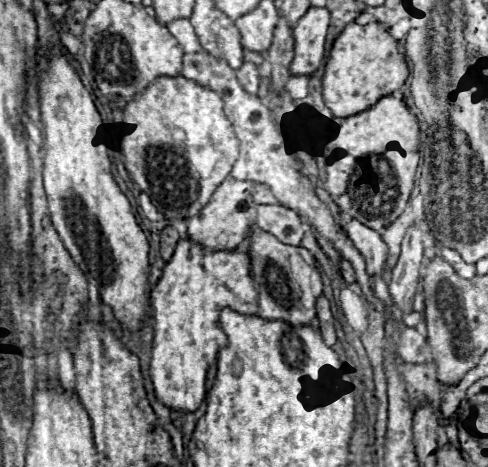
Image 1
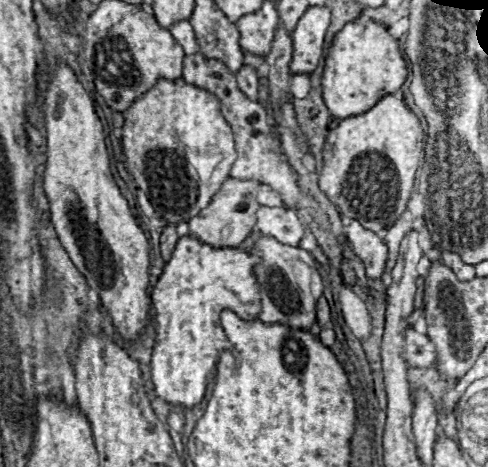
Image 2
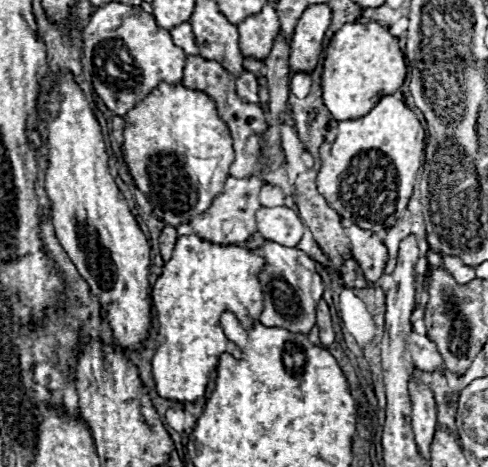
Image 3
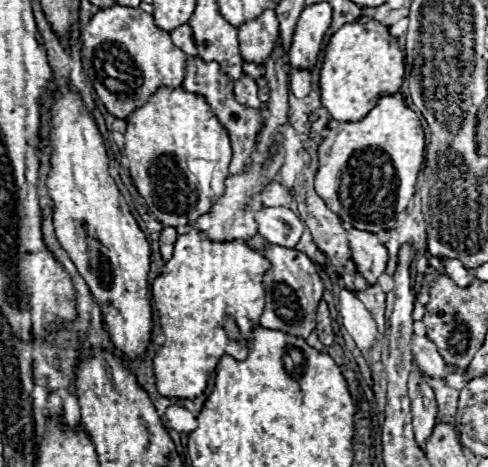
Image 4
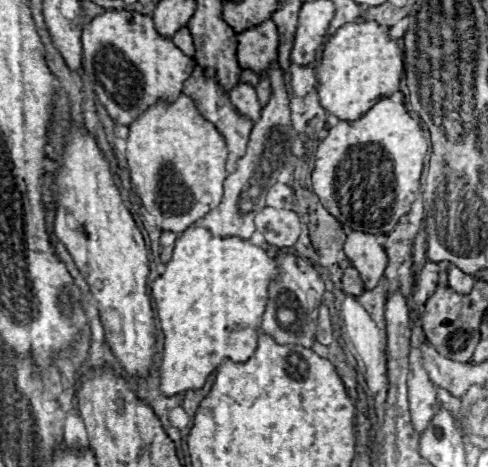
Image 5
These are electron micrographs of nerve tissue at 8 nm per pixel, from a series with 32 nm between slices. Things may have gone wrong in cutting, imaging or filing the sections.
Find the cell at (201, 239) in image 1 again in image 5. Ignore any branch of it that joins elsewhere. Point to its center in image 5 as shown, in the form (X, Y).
(268, 152)

